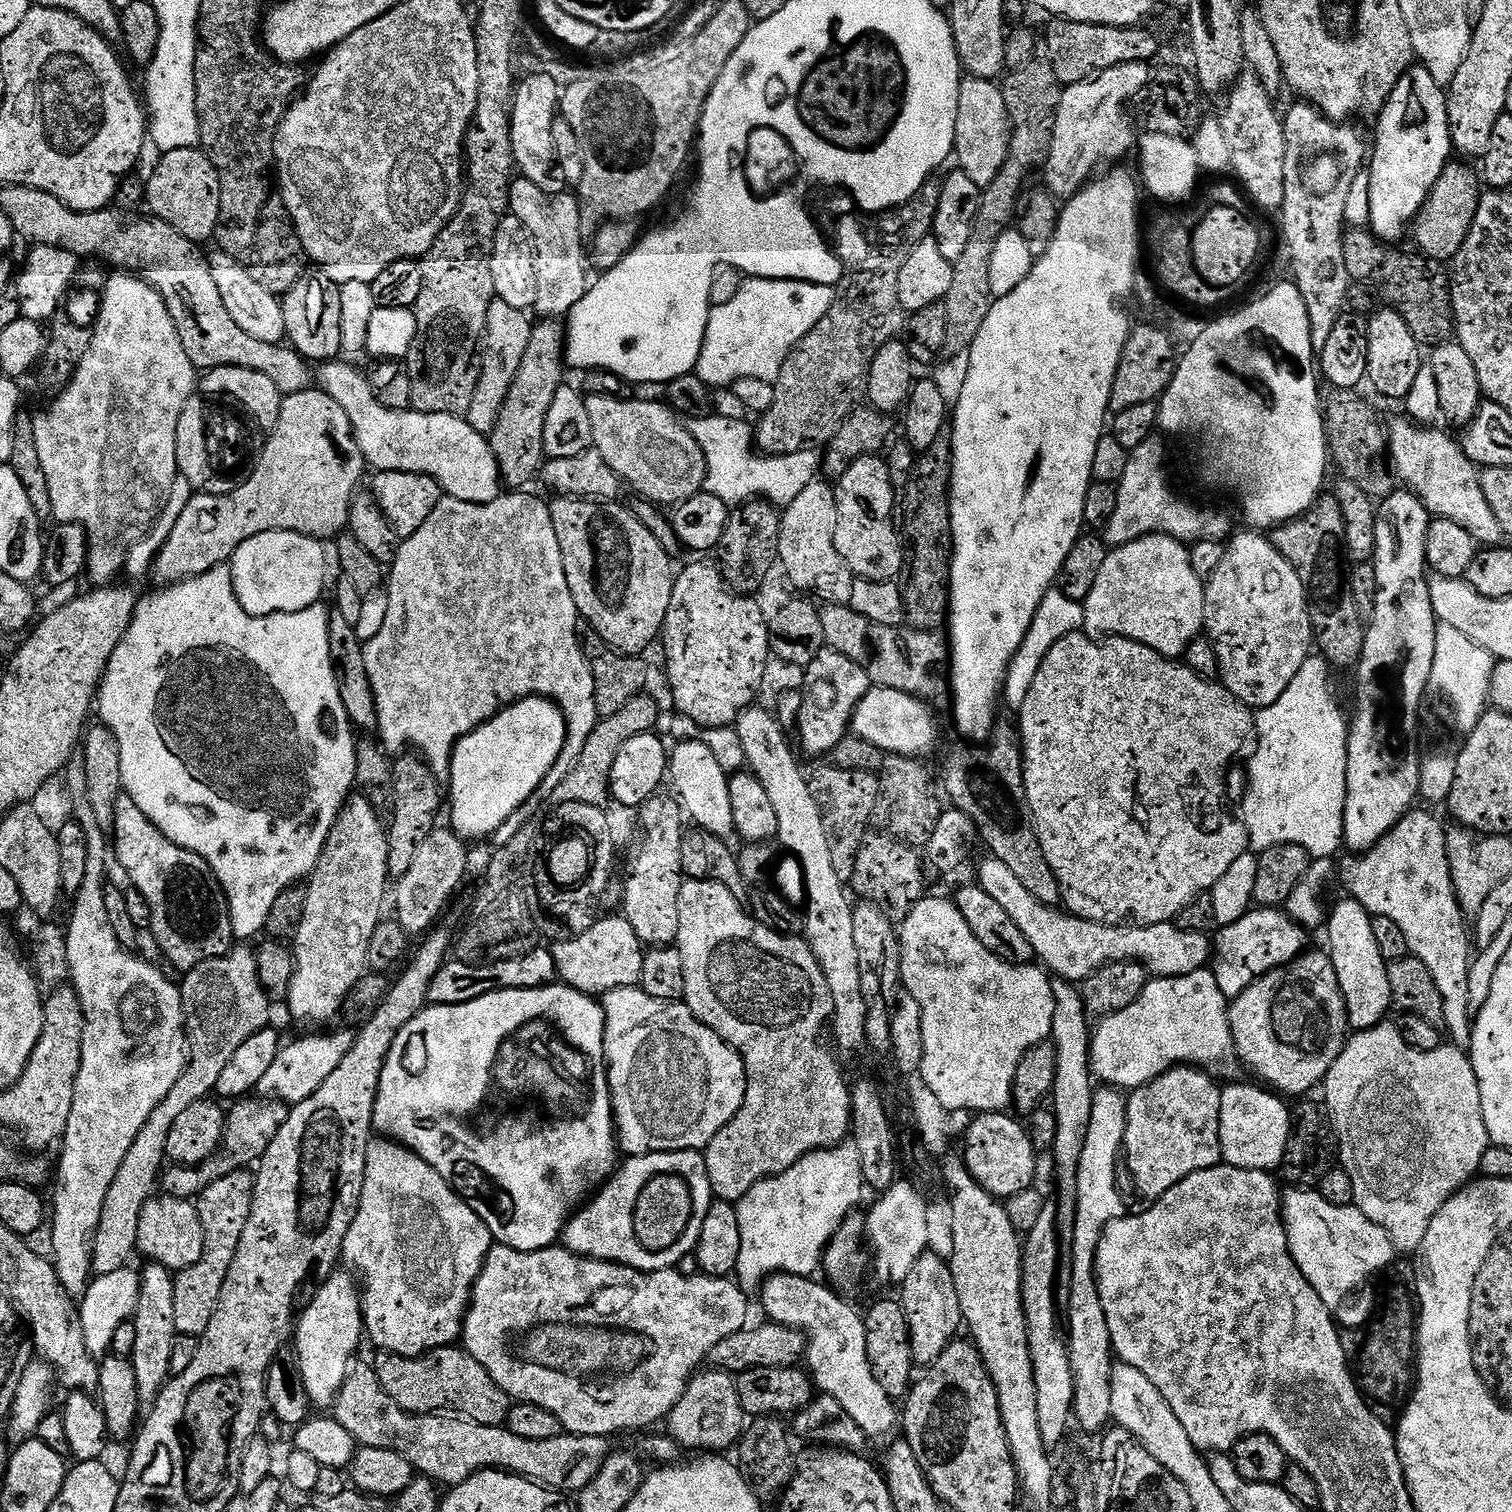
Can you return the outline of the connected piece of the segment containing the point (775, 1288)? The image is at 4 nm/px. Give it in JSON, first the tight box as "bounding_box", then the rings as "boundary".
{"bounding_box":[758,1272,898,1438],"boundary":[[[785,1272],[768,1277],[758,1292],[760,1304],[768,1315],[765,1317],[773,1324],[785,1324],[804,1333],[808,1343],[806,1368],[821,1393],[837,1399],[869,1438],[891,1437],[891,1432],[898,1428],[898,1408],[886,1390],[878,1386],[878,1378],[874,1378],[870,1370],[863,1315],[856,1313],[839,1291],[824,1284],[819,1284],[816,1278],[791,1276]]]}

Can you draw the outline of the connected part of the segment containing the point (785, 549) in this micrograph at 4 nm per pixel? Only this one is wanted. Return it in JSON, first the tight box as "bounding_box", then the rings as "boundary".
{"bounding_box":[779,478,853,605],"boundary":[[[817,478],[794,502],[783,509],[780,517],[779,567],[784,567],[788,580],[804,592],[813,592],[817,601],[826,604],[850,605],[853,574],[842,562],[834,546],[834,526],[838,522],[836,489],[831,483]]]}

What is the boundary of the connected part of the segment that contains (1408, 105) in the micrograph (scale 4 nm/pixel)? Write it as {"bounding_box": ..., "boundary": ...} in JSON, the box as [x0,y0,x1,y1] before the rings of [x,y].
{"bounding_box":[1370,66,1454,242],"boundary":[[[1413,66],[1394,86],[1376,124],[1376,145],[1370,148],[1370,232],[1379,241],[1396,242],[1409,231],[1420,207],[1454,156],[1445,89],[1423,66]]]}

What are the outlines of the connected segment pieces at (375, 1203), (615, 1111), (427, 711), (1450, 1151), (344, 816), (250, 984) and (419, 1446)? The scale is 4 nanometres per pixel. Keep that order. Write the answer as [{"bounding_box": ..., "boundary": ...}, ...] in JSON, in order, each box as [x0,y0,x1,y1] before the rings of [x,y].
[{"bounding_box":[342,1138,494,1358],"boundary":[[[373,1138],[366,1150],[366,1178],[362,1186],[362,1198],[358,1206],[358,1214],[346,1234],[342,1260],[355,1275],[362,1285],[360,1293],[360,1309],[364,1312],[364,1330],[367,1339],[372,1339],[372,1344],[380,1352],[389,1352],[392,1356],[405,1356],[414,1358],[424,1356],[428,1352],[433,1352],[439,1348],[446,1348],[455,1345],[461,1339],[464,1330],[464,1316],[468,1313],[468,1303],[472,1301],[472,1288],[476,1285],[476,1280],[480,1276],[480,1271],[484,1268],[484,1260],[488,1256],[488,1251],[494,1247],[494,1241],[486,1222],[474,1214],[472,1207],[465,1202],[458,1193],[452,1189],[452,1185],[438,1174],[425,1162],[416,1152],[411,1152],[403,1144],[398,1144],[394,1140],[387,1138]]]},{"bounding_box":[604,988,746,1157],"boundary":[[[615,988],[604,993],[604,1063],[608,1066],[608,1089],[612,1095],[612,1118],[616,1121],[618,1148],[625,1157],[645,1156],[655,1152],[700,1152],[742,1110],[742,1098],[746,1098],[746,1066],[739,1054],[733,1050],[710,1026],[706,1026],[683,1002],[650,998],[643,988]]]},{"bounding_box":[363,490,598,798],"boundary":[[[512,490],[507,494],[501,494],[497,500],[489,504],[462,502],[451,498],[440,499],[438,506],[434,506],[434,514],[430,514],[430,518],[422,522],[422,526],[413,536],[407,537],[401,543],[386,576],[388,593],[386,622],[382,625],[382,630],[374,634],[374,638],[366,641],[363,650],[366,674],[370,676],[370,686],[374,690],[375,731],[380,732],[379,743],[389,754],[400,754],[405,750],[419,754],[440,782],[447,781],[448,771],[452,765],[452,750],[456,747],[456,743],[478,726],[485,724],[490,718],[497,716],[504,708],[509,708],[511,704],[516,704],[519,700],[525,700],[531,696],[542,696],[556,704],[560,708],[560,713],[564,715],[564,725],[568,733],[564,739],[562,754],[558,754],[558,762],[550,766],[550,774],[542,778],[536,791],[537,797],[548,798],[554,790],[558,790],[558,786],[562,786],[562,782],[566,782],[570,770],[578,766],[578,758],[582,758],[582,750],[590,739],[598,717],[594,702],[594,678],[588,660],[580,648],[580,640],[576,636],[578,613],[574,606],[574,598],[570,594],[570,586],[566,582],[566,570],[562,566],[562,550],[558,546],[558,536],[554,534],[552,509],[547,503],[543,504],[538,497],[527,496],[526,493],[527,491],[524,490]]]},{"bounding_box":[1322,1022,1490,1254],"boundary":[[[1385,1022],[1375,1024],[1373,1028],[1367,1028],[1365,1032],[1353,1031],[1344,1041],[1344,1049],[1338,1054],[1334,1066],[1324,1075],[1322,1089],[1324,1088],[1324,1100],[1322,1104],[1330,1113],[1332,1128],[1336,1131],[1336,1142],[1338,1145],[1339,1167],[1350,1174],[1350,1182],[1354,1186],[1354,1204],[1392,1239],[1392,1247],[1397,1253],[1409,1252],[1415,1254],[1420,1251],[1422,1238],[1426,1238],[1426,1230],[1430,1230],[1430,1222],[1442,1206],[1461,1188],[1465,1187],[1479,1173],[1482,1154],[1490,1146],[1486,1122],[1482,1114],[1482,1094],[1478,1090],[1478,1078],[1472,1069],[1469,1053],[1463,1048],[1455,1046],[1444,1046],[1434,1052],[1420,1052],[1411,1048],[1405,1042],[1395,1023]]]},{"bounding_box":[286,795,390,1024],"boundary":[[[353,795],[338,814],[316,868],[307,881],[302,926],[298,926],[290,948],[292,977],[286,1001],[289,1014],[304,1024],[324,1024],[335,1016],[339,1017],[350,990],[366,974],[368,947],[376,935],[376,928],[382,924],[380,911],[384,908],[384,891],[390,888],[388,833],[385,821],[380,821],[380,815],[367,796]]]},{"bounding_box":[92,947,270,1276],"boundary":[[[233,947],[224,956],[194,966],[183,973],[182,979],[184,981],[179,981],[178,987],[184,1007],[184,1025],[188,1031],[188,1065],[182,1078],[174,1082],[174,1090],[170,1090],[154,1114],[146,1118],[146,1126],[142,1126],[138,1138],[134,1138],[134,1146],[126,1150],[126,1158],[110,1186],[110,1194],[106,1194],[96,1239],[92,1241],[92,1271],[96,1276],[122,1271],[129,1267],[128,1259],[137,1255],[138,1218],[144,1203],[153,1199],[157,1191],[155,1188],[158,1188],[166,1164],[166,1138],[170,1136],[170,1126],[174,1126],[178,1114],[194,1106],[194,1102],[209,1099],[215,1093],[222,1069],[230,1058],[234,1058],[238,1046],[242,1046],[246,1038],[254,1038],[254,1034],[270,1024],[270,1001],[260,985],[258,966],[251,947]]]},{"bounding_box":[334,1363,610,1494],"boundary":[[[357,1363],[344,1379],[342,1390],[336,1396],[334,1405],[334,1419],[343,1429],[356,1439],[357,1445],[365,1448],[381,1448],[394,1450],[410,1462],[413,1469],[421,1477],[427,1478],[437,1485],[455,1486],[463,1480],[469,1480],[476,1472],[485,1470],[499,1470],[510,1472],[513,1476],[523,1476],[525,1480],[533,1480],[535,1484],[542,1484],[561,1494],[578,1494],[602,1470],[604,1459],[610,1455],[609,1441],[602,1436],[573,1436],[561,1434],[558,1438],[546,1438],[546,1442],[530,1442],[530,1438],[518,1438],[507,1426],[486,1426],[475,1424],[473,1420],[453,1418],[448,1414],[433,1414],[430,1416],[414,1416],[404,1412],[382,1390],[376,1377],[375,1367]]]}]

